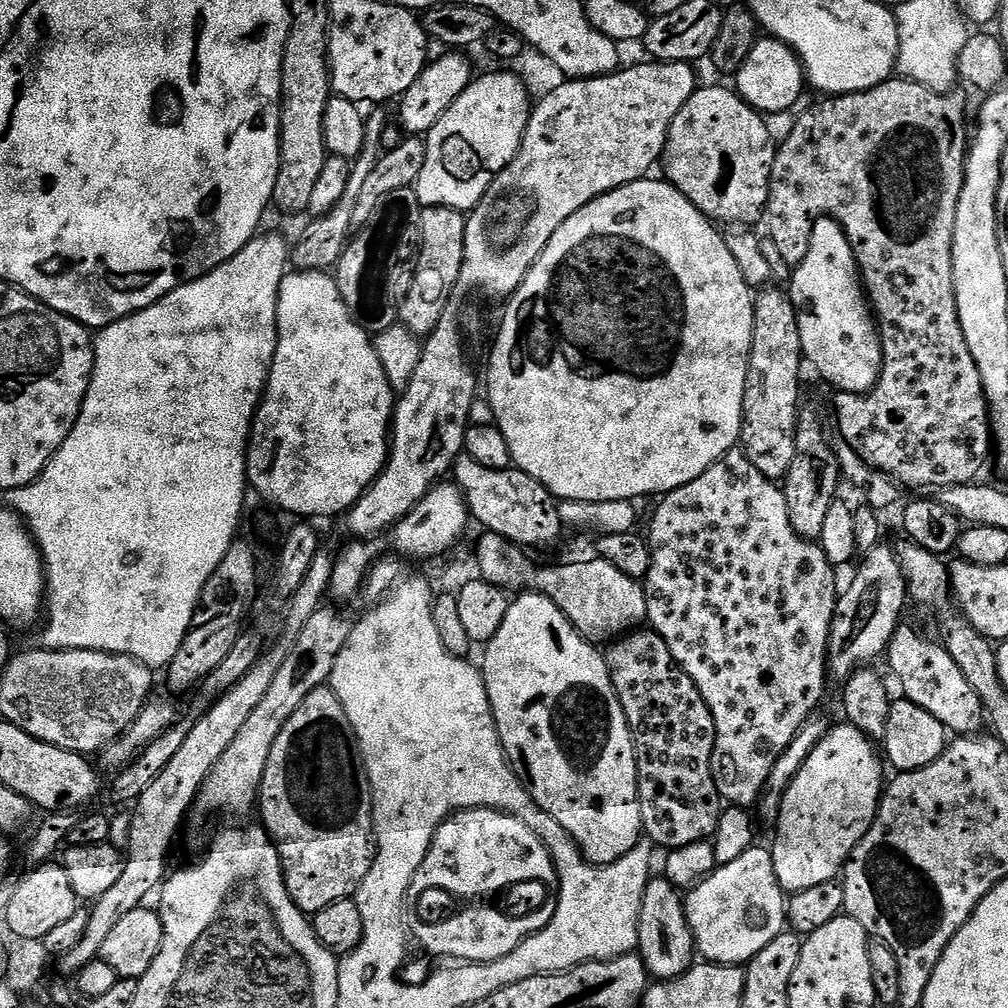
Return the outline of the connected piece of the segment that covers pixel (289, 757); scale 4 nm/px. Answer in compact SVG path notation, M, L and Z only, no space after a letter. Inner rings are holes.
M331 687L315 688L302 702L298 710L294 710L294 718L282 726L282 734L278 734L278 742L274 742L274 750L270 750L270 762L266 762L266 774L260 783L258 793L258 812L262 827L280 849L280 864L284 868L284 881L290 898L305 914L315 914L318 910L326 910L330 902L347 900L355 897L356 892L362 886L366 874L370 874L370 866L374 855L374 833L372 830L372 787L368 781L368 772L364 768L364 762L360 758L360 744L356 741L356 735L352 729L350 718L346 718L346 710L342 702L331 690Z

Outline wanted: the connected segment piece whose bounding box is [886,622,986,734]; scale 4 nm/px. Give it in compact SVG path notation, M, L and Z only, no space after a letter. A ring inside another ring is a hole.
M904 622L896 629L894 638L889 642L886 661L888 660L901 690L904 691L901 692L903 699L926 710L927 714L932 714L949 733L979 733L983 729L980 727L985 727L986 724L982 698L978 698L974 686L966 682L962 670L958 670L958 662L950 658L943 643L933 640L927 640L918 629L911 628L908 622Z

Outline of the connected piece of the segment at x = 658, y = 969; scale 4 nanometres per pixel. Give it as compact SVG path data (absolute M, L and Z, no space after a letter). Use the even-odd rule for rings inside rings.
M652 878L644 887L638 934L640 935L638 955L644 959L649 977L657 981L673 980L692 967L696 940L692 936L688 919L684 914L681 889L675 888L670 881Z

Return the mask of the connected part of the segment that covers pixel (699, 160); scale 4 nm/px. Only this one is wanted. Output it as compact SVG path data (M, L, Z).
M697 87L686 106L678 110L664 147L663 175L667 183L674 185L709 220L725 220L728 226L752 226L759 216L761 219L765 215L768 207L768 187L778 144L775 139L772 141L772 132L767 124L769 121L751 108L739 92L728 88Z

